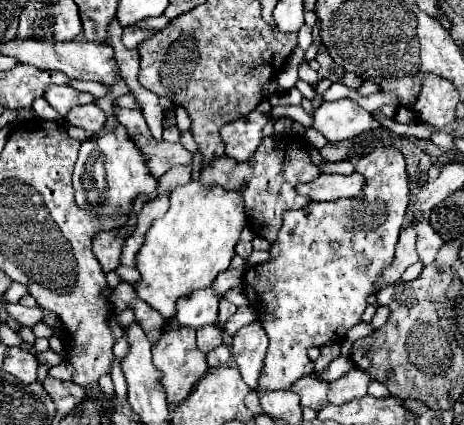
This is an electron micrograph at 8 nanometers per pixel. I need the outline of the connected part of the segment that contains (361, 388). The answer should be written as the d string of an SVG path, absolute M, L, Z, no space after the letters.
M354 368L340 376L338 380L330 382L330 392L328 392L328 402L330 404L346 404L354 398L366 396L368 384L370 384L368 372L362 372L360 368Z

